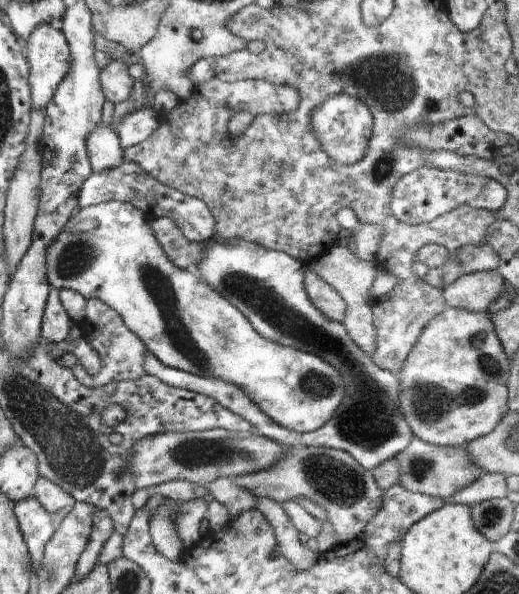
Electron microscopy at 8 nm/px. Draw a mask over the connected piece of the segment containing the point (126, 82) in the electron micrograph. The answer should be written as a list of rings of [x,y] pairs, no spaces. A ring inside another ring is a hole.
[[[122,59],[113,60],[100,72],[101,89],[107,100],[118,104],[130,98],[134,79],[129,75],[125,61]]]

